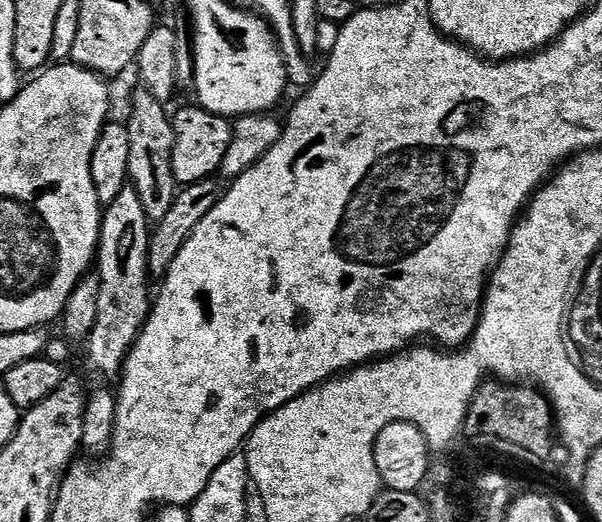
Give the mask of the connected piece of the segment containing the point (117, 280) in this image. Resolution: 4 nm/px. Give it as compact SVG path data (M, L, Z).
M131 185L125 186L123 193L115 197L104 208L101 216L101 240L97 243L97 257L95 260L96 274L101 277L99 285L99 313L95 316L95 329L89 334L89 363L105 379L116 380L125 367L125 358L131 353L135 341L145 328L151 310L151 291L149 286L149 236L151 224L139 199L139 193Z

